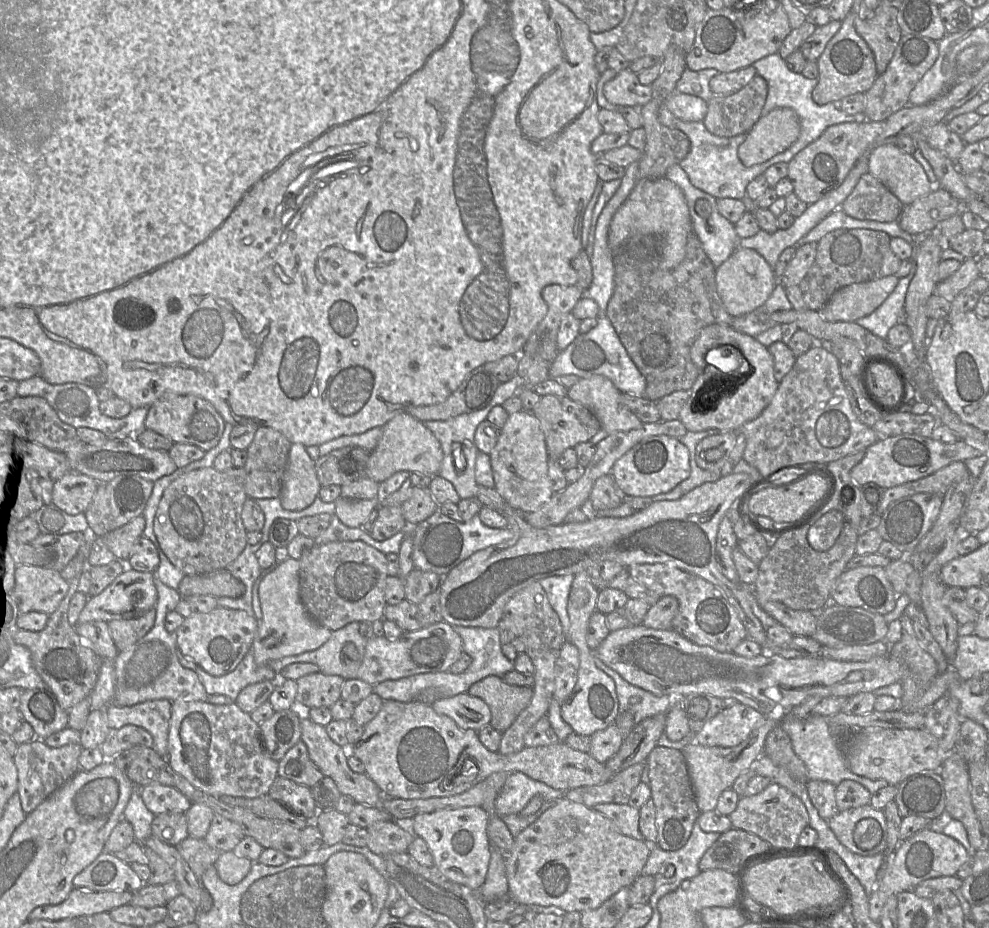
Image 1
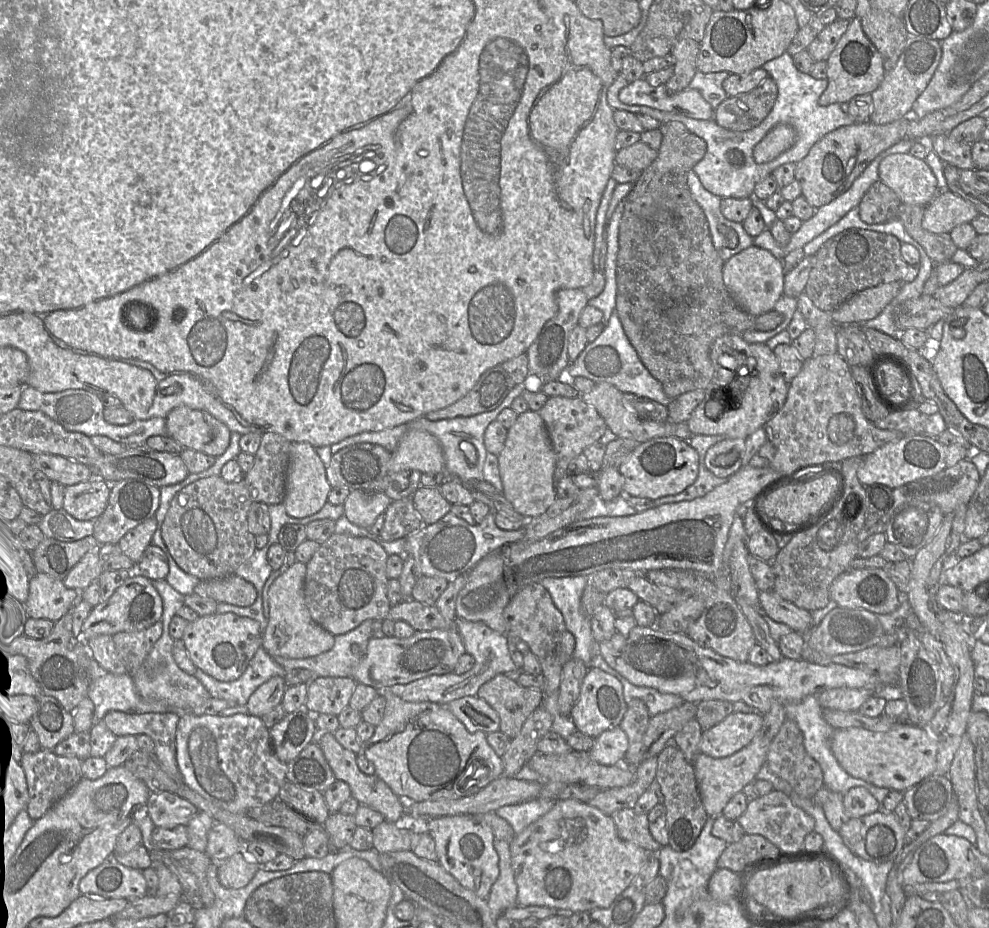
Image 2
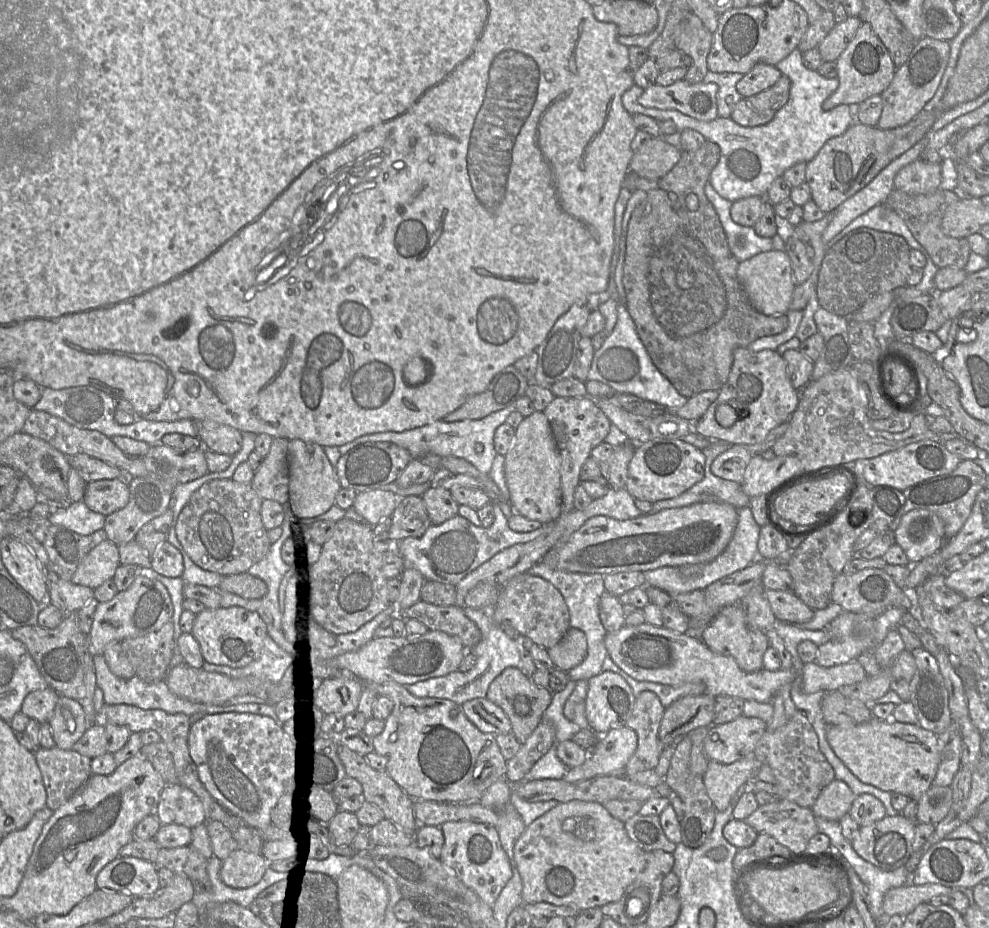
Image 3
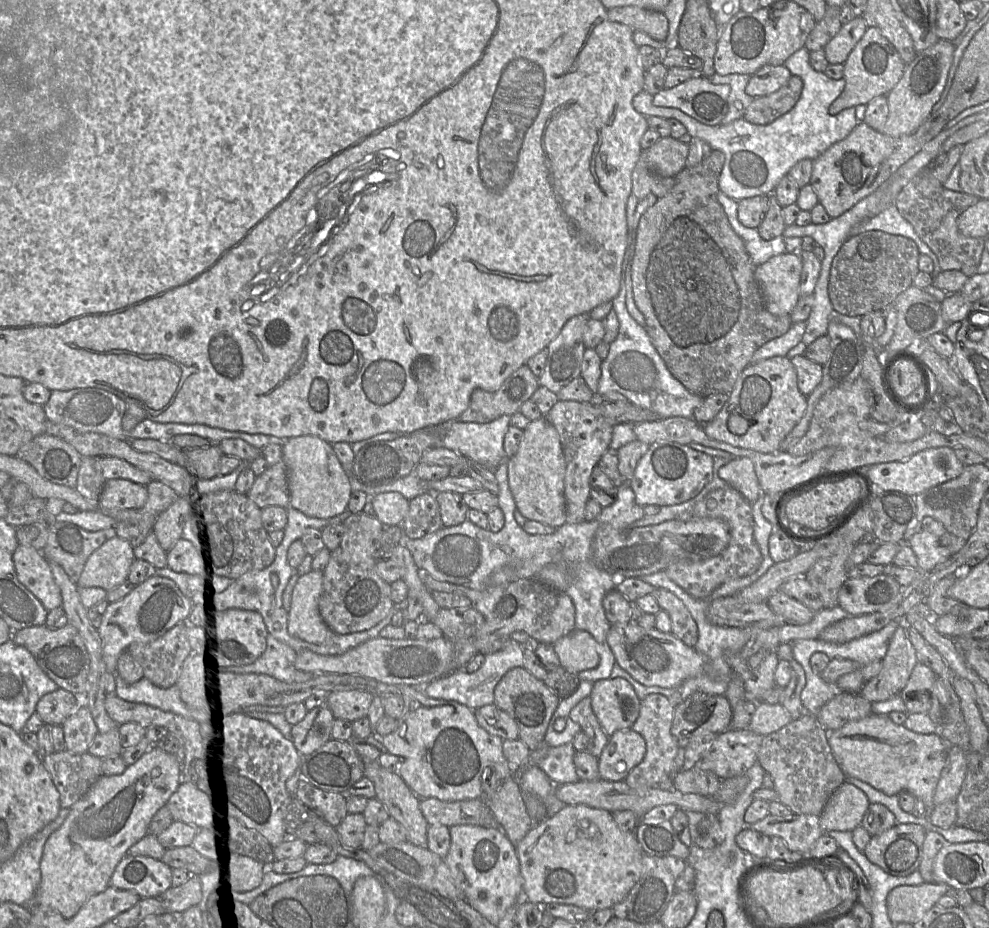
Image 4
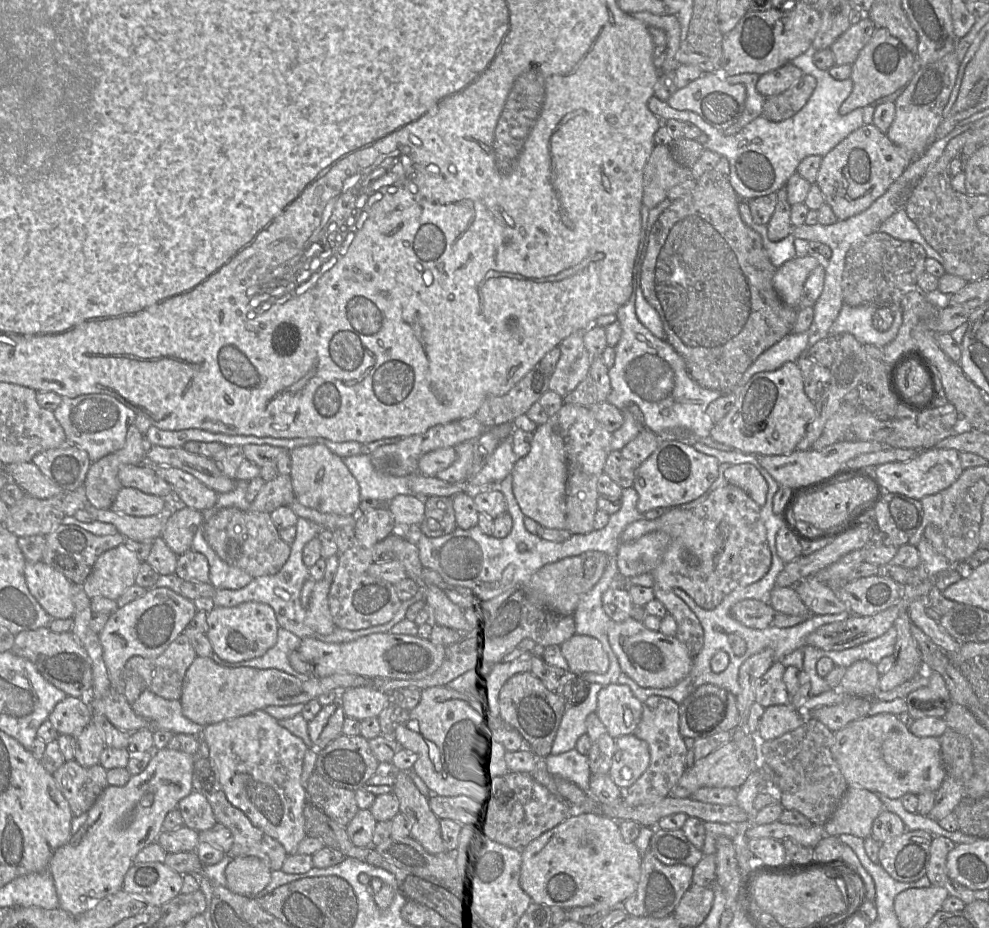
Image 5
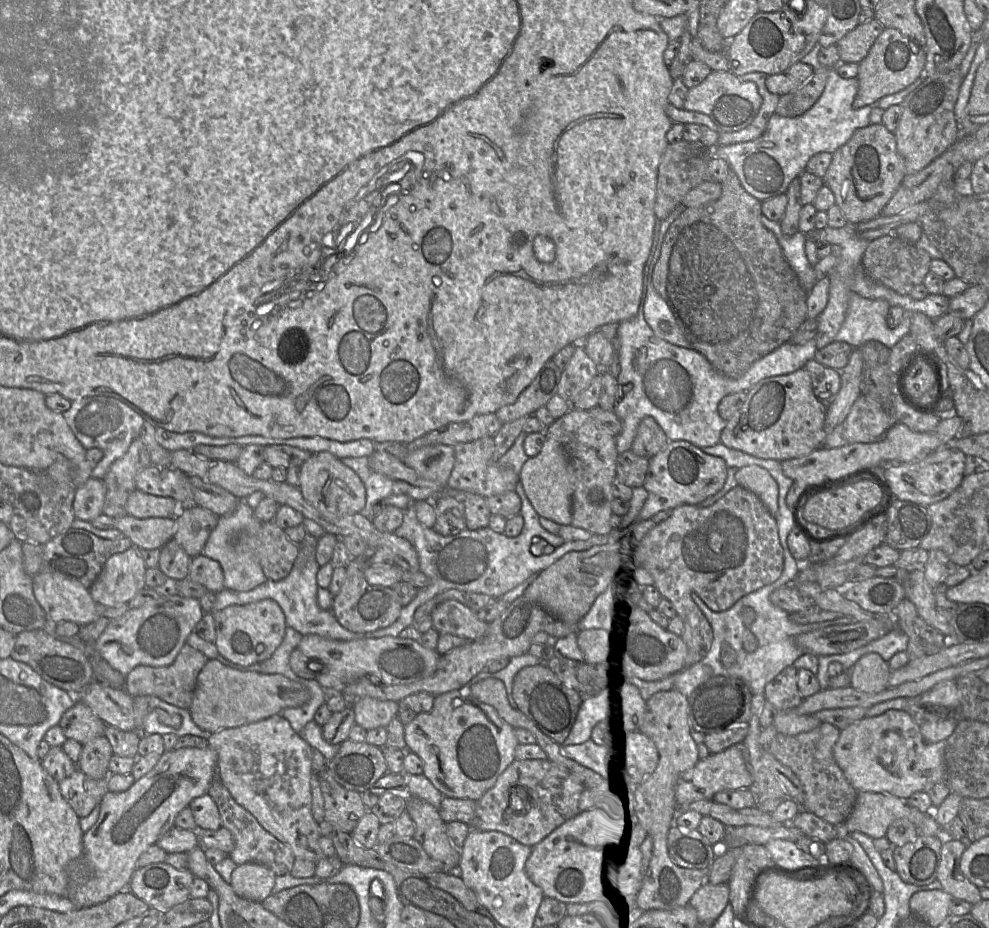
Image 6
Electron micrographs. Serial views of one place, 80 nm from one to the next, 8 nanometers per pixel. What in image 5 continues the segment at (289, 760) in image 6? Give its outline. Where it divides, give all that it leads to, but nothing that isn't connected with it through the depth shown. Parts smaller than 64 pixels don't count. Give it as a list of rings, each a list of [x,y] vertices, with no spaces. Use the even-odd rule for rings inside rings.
[[[263,710],[207,725],[201,738],[228,801],[240,809],[254,826],[277,840],[288,855],[296,854],[299,843],[307,837],[303,810],[308,800],[305,787],[301,784],[304,757],[308,750],[306,744]]]

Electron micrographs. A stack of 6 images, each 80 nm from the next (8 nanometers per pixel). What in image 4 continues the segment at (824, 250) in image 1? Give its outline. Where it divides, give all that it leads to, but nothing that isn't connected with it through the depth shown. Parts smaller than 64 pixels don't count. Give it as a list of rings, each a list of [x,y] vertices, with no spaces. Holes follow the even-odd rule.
[[[868,230],[849,236],[833,258],[828,294],[833,309],[846,316],[863,316],[893,307],[897,296],[913,284],[920,271],[917,245],[909,238]]]

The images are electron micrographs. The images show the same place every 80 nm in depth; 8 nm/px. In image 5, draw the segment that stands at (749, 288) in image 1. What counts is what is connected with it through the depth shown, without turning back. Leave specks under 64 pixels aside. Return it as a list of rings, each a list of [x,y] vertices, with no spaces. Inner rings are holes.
[[[795,257],[778,267],[772,284],[779,298],[787,305],[799,308],[803,286],[811,272],[820,265],[818,258]]]

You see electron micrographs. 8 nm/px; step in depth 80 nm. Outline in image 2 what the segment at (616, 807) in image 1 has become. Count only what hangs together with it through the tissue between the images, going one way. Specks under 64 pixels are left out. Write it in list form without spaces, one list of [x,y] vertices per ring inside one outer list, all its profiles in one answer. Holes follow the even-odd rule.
[[[621,809],[612,813],[621,838],[631,841],[650,853],[656,854],[662,847],[651,835],[647,814],[638,813],[633,809]]]

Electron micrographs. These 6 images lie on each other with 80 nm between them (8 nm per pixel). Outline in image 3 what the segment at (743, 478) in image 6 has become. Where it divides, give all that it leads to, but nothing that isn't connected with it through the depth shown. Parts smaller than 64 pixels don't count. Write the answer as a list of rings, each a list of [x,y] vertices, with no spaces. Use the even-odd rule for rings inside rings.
[[[730,445],[727,450],[715,458],[711,465],[711,471],[719,478],[741,484],[752,457],[748,446]]]

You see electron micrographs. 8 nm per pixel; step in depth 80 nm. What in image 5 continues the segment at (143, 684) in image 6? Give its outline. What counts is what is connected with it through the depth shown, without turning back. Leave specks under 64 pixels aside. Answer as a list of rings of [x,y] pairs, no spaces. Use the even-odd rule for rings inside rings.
[[[181,634],[160,656],[133,656],[125,667],[137,673],[152,693],[166,700],[180,700],[185,674],[196,657],[189,639]]]

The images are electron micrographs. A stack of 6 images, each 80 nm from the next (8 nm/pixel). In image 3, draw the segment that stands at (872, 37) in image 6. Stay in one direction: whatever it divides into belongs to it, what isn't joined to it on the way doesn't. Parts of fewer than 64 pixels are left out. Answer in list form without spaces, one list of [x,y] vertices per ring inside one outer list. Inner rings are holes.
[[[858,16],[848,17],[844,22],[836,24],[817,46],[823,61],[835,62],[852,41],[861,25],[862,21]]]

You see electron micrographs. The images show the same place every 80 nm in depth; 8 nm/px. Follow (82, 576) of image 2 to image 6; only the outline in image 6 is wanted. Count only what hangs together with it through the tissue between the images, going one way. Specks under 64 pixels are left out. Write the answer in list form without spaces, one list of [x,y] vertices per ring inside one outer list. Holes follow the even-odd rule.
[[[137,548],[112,555],[89,587],[93,600],[101,606],[117,606],[128,603],[140,590],[146,587],[147,567]]]

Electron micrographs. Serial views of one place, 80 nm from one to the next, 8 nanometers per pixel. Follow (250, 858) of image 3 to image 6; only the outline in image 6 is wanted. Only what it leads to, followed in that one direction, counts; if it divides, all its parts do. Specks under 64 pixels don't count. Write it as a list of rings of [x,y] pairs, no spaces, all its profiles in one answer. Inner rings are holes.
[[[246,863],[233,870],[230,885],[238,896],[261,903],[272,894],[275,880],[276,875],[269,868]]]

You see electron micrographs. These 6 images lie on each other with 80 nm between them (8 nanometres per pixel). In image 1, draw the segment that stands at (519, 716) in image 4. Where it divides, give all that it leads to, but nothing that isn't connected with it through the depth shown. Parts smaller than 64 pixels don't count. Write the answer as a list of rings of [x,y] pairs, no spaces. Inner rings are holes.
[[[490,675],[475,682],[468,689],[472,696],[482,699],[490,708],[490,725],[503,733],[529,705],[531,687],[508,684],[502,677]]]

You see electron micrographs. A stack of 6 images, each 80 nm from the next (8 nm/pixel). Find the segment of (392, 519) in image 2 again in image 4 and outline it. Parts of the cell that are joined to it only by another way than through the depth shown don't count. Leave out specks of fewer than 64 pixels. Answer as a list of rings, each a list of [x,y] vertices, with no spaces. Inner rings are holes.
[[[425,493],[409,500],[408,513],[399,527],[411,539],[425,537],[443,528],[434,493]]]

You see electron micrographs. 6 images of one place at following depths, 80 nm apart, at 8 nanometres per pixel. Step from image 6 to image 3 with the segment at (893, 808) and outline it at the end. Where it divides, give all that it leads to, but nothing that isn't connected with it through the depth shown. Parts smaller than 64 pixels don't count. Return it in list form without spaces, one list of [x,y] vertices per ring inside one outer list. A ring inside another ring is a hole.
[[[834,779],[820,793],[812,811],[815,817],[839,821],[849,813],[856,794],[843,781]]]

